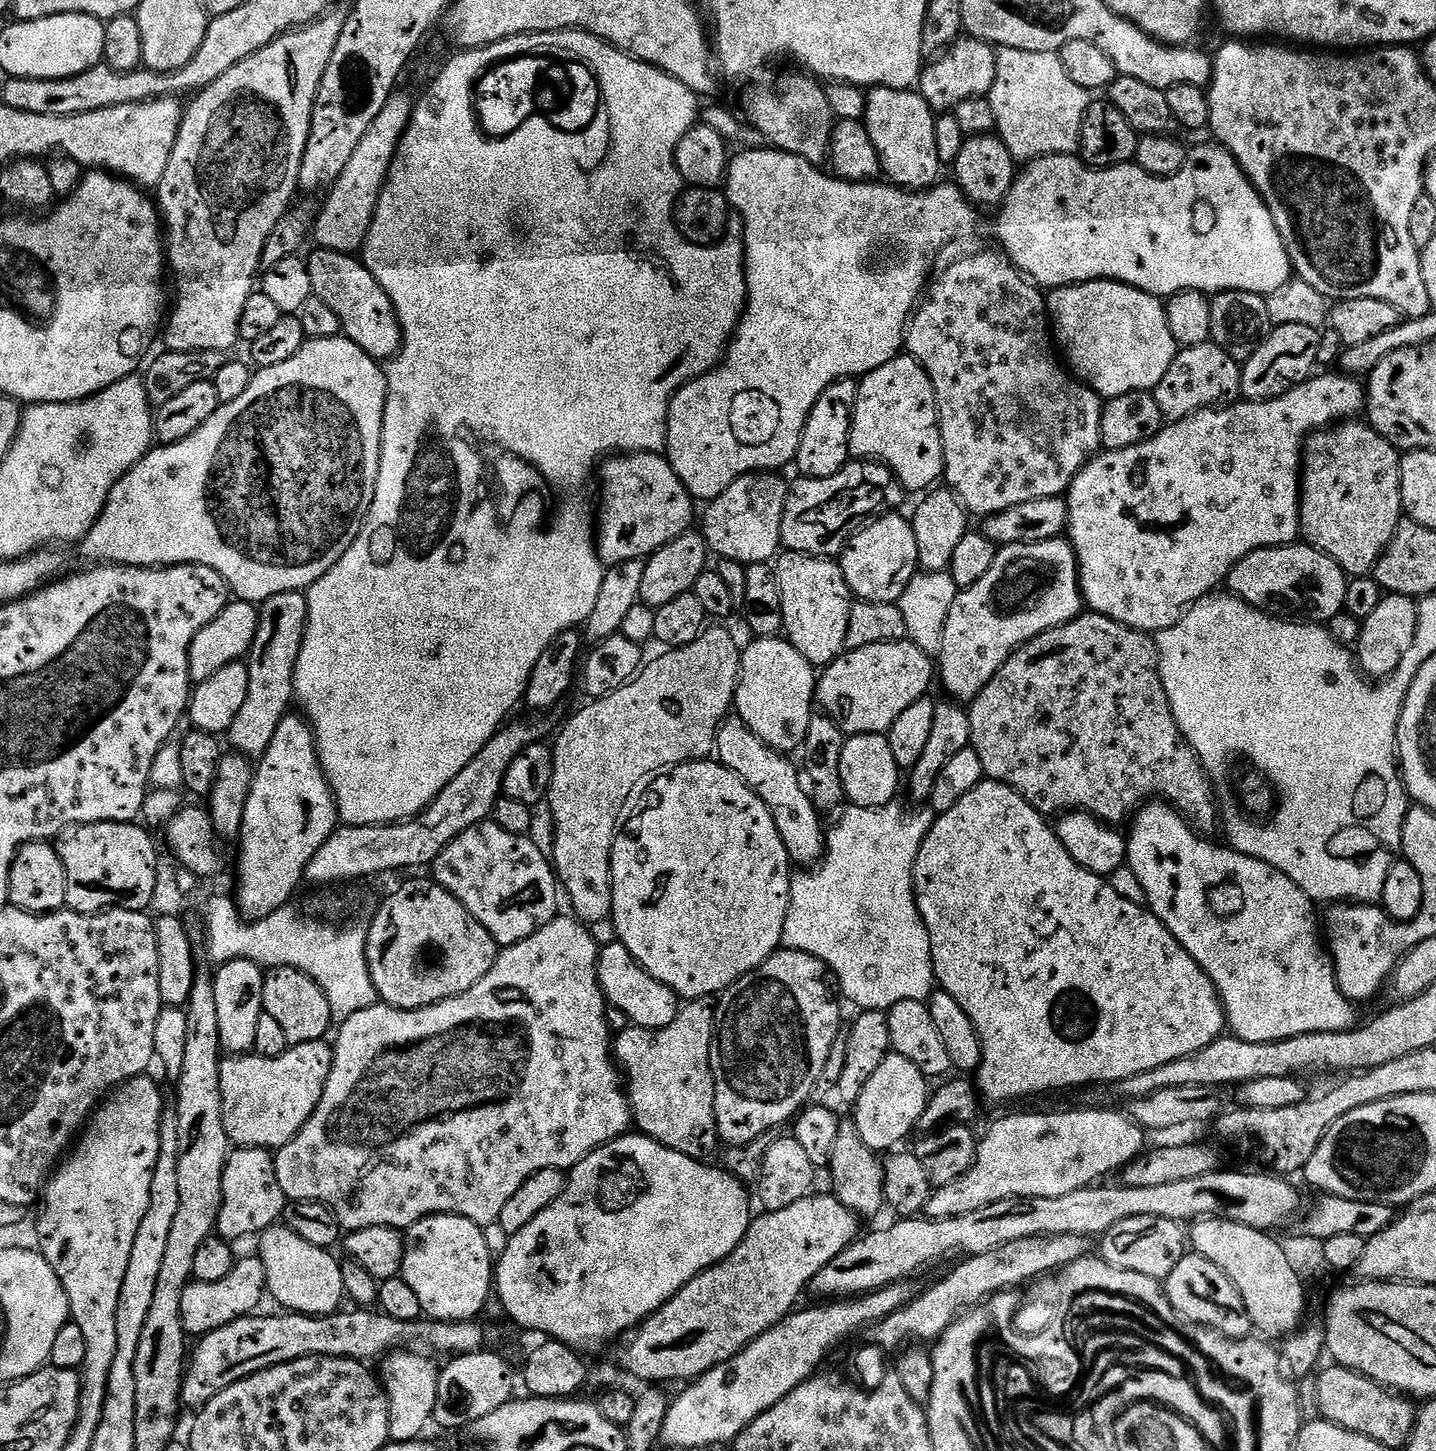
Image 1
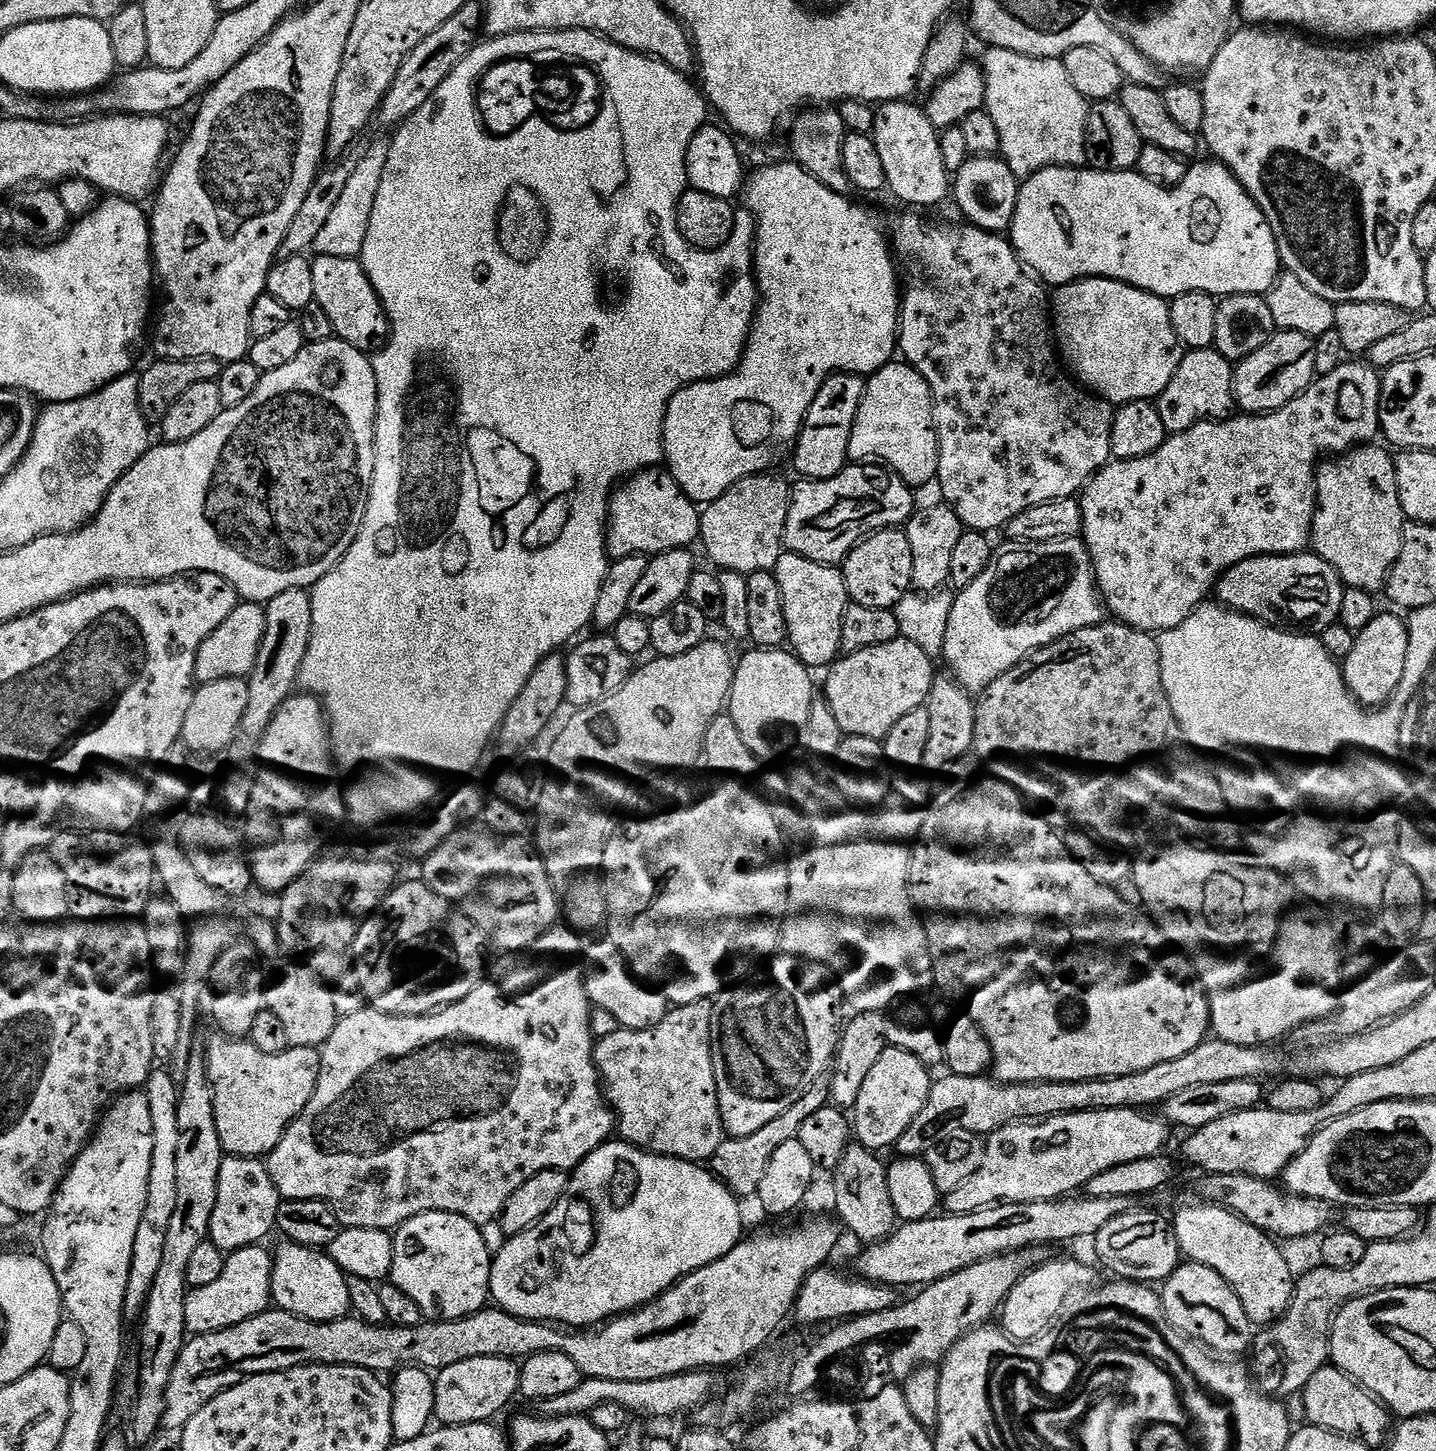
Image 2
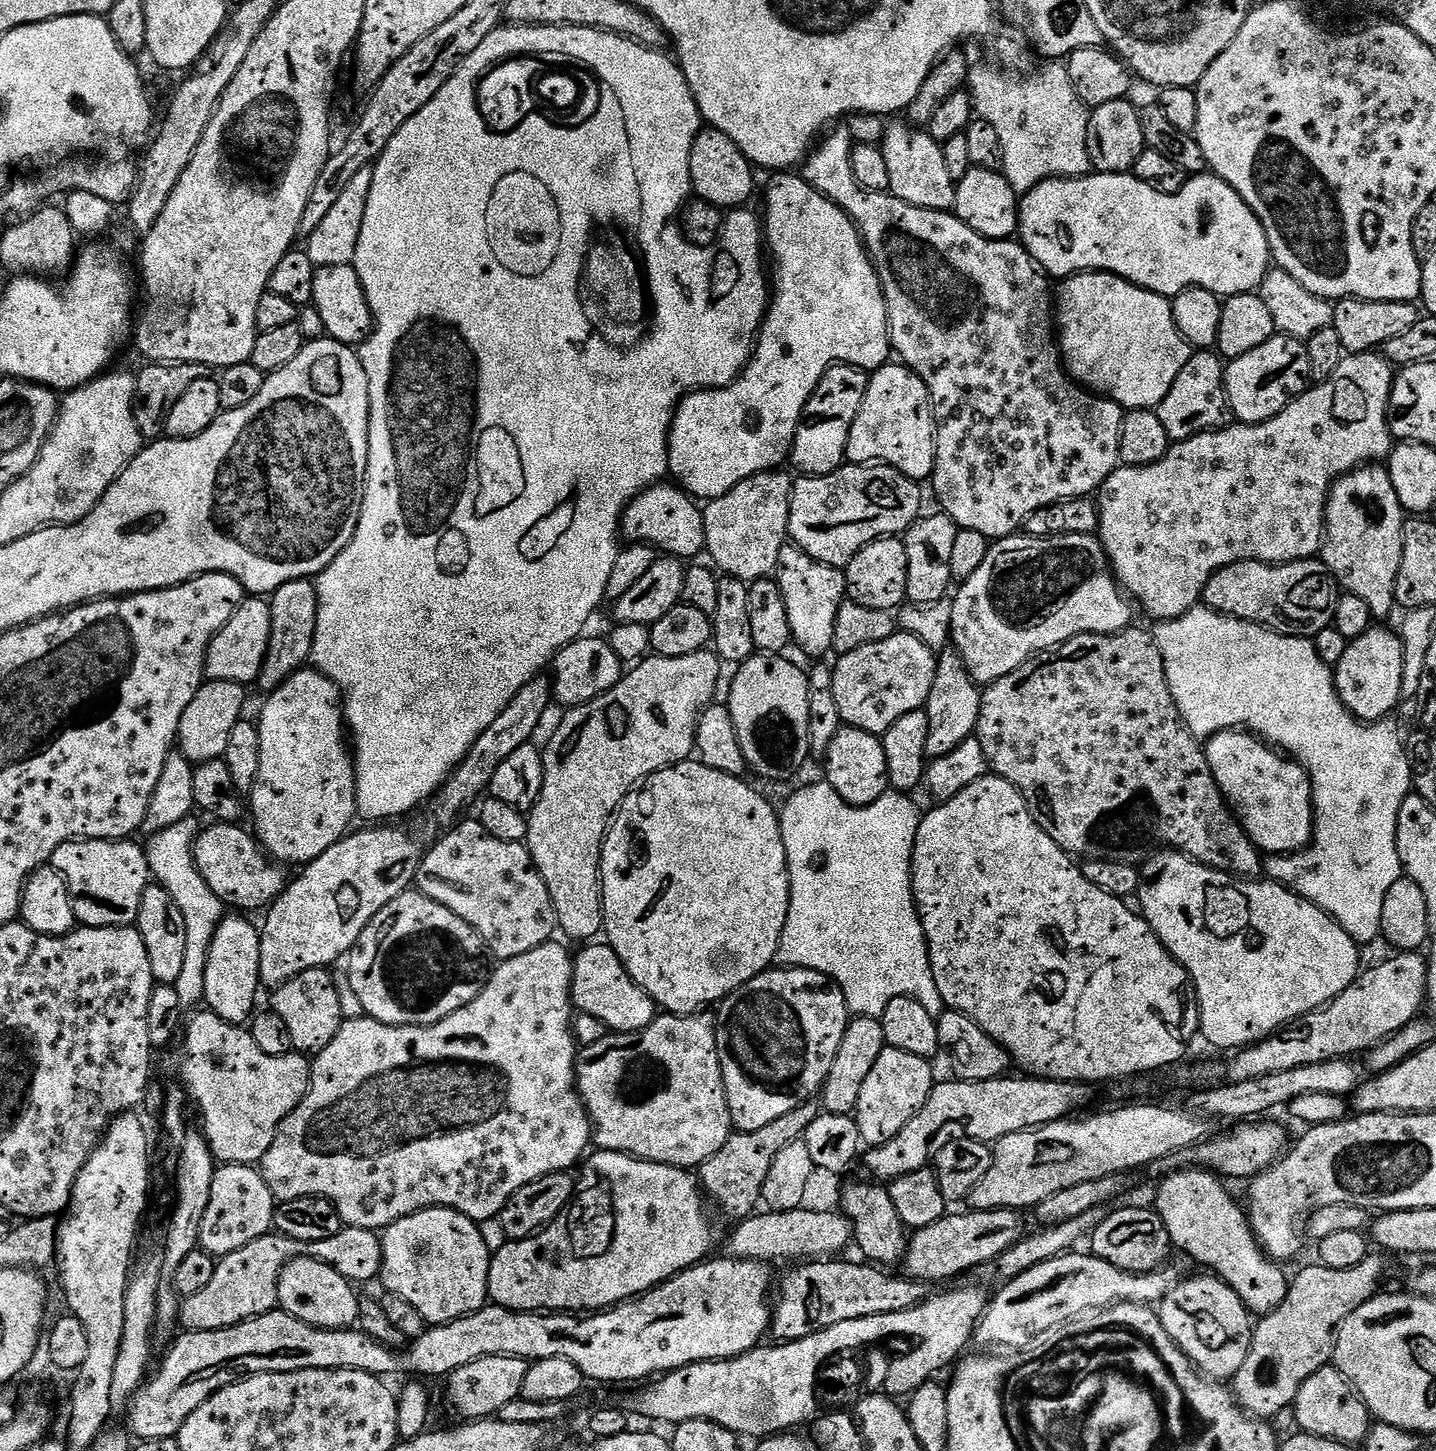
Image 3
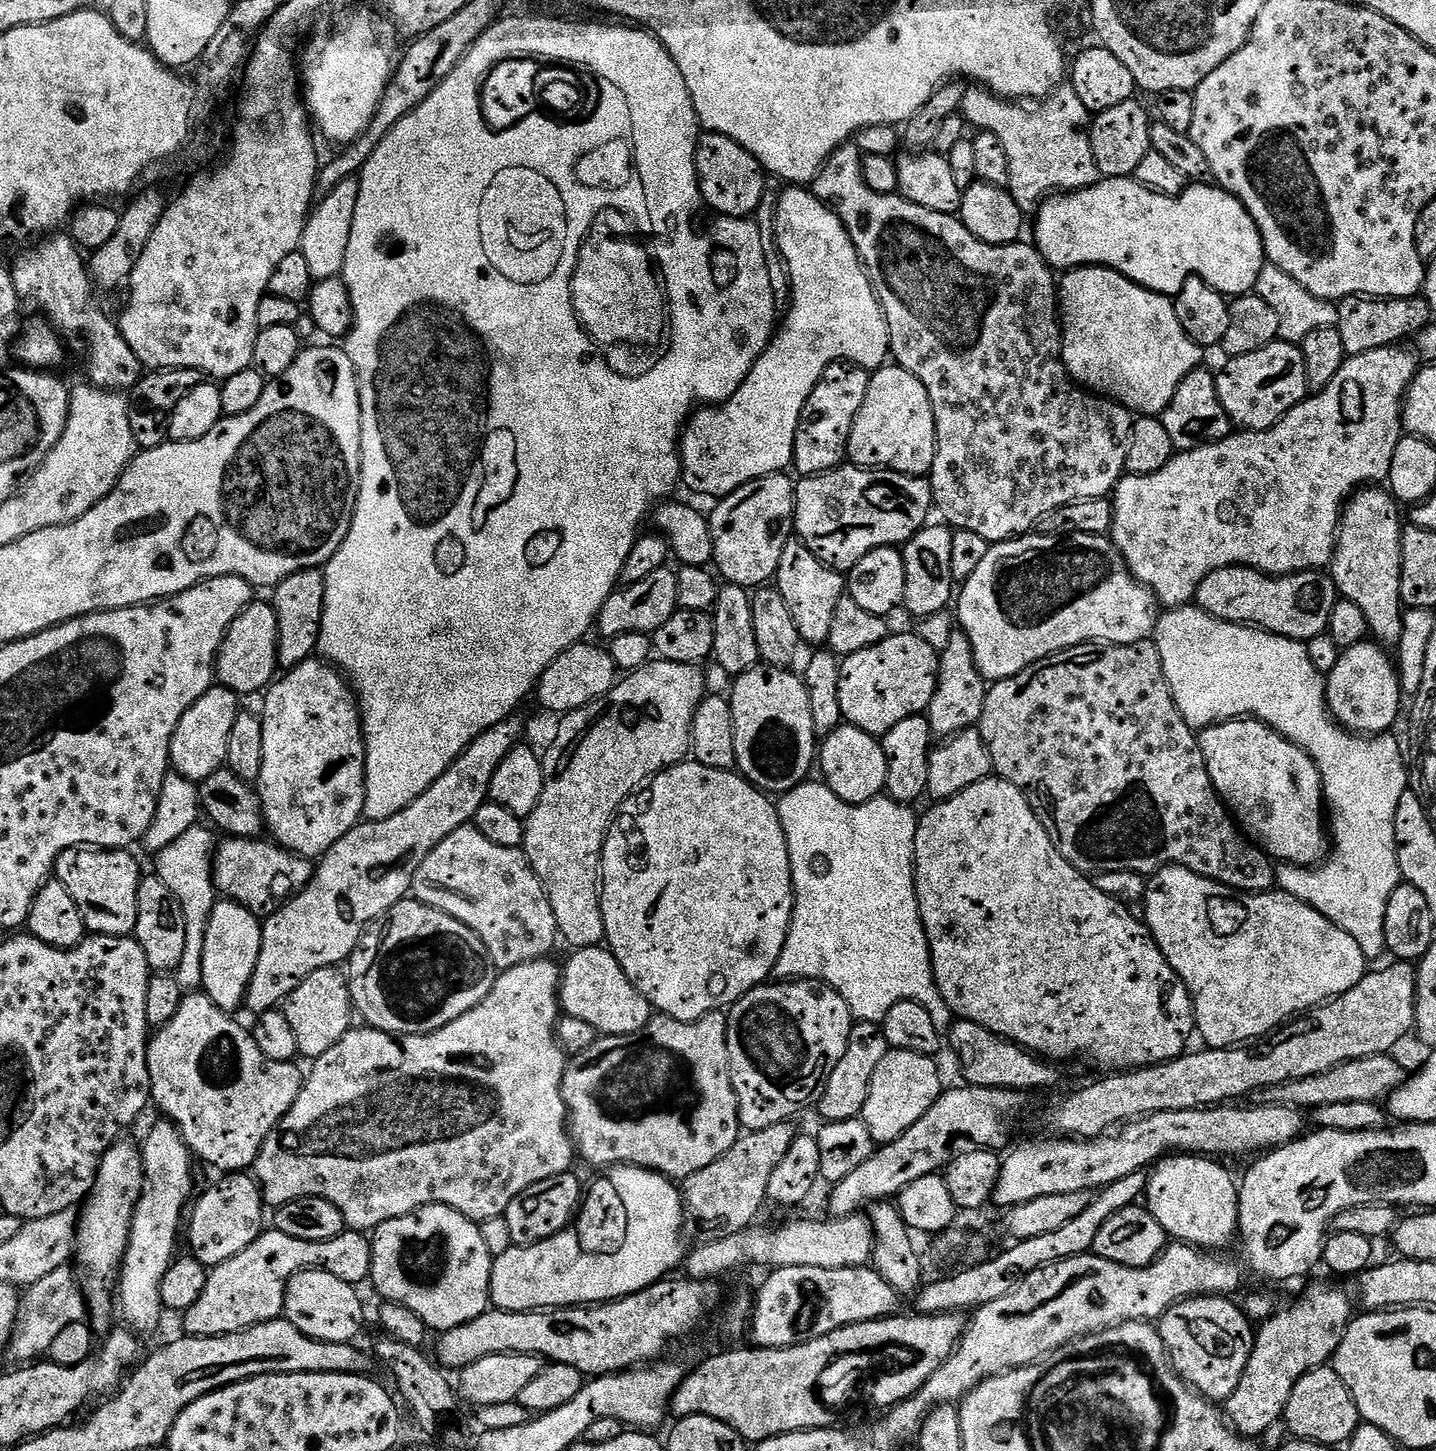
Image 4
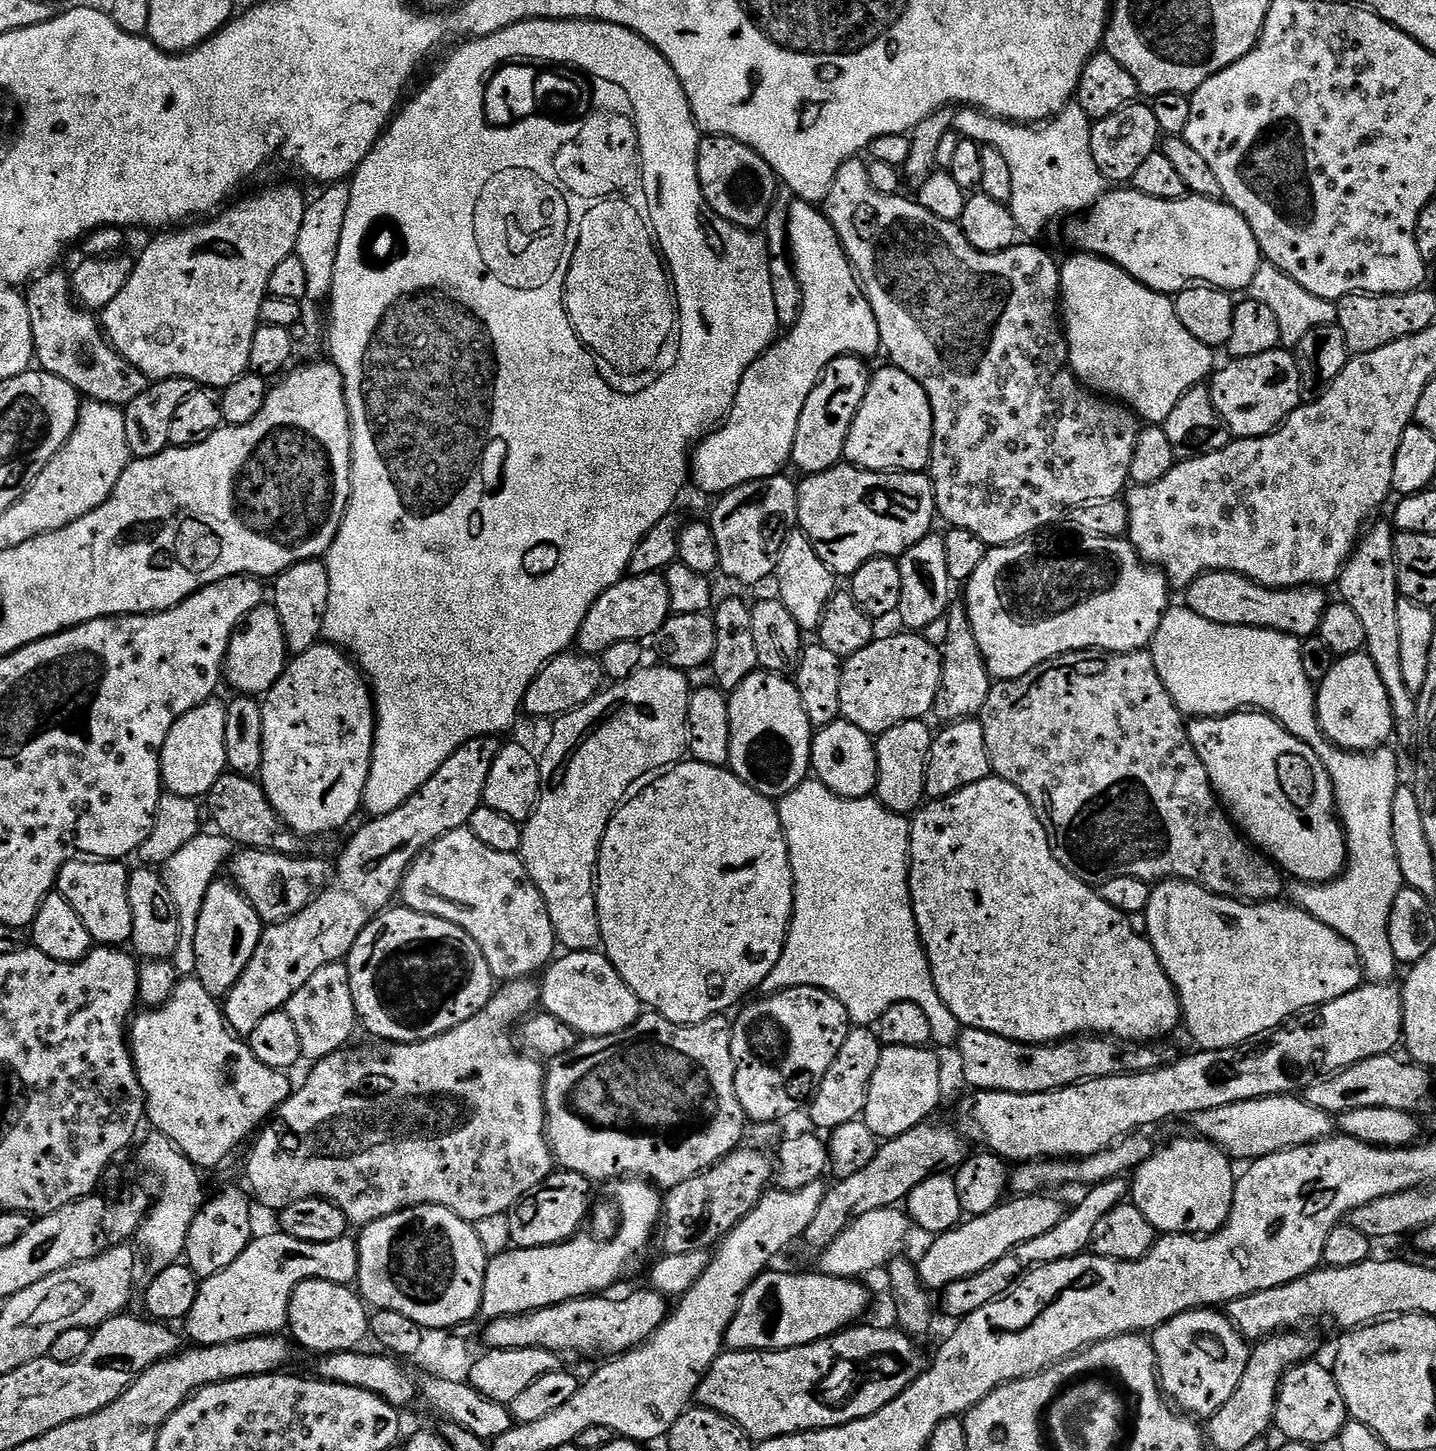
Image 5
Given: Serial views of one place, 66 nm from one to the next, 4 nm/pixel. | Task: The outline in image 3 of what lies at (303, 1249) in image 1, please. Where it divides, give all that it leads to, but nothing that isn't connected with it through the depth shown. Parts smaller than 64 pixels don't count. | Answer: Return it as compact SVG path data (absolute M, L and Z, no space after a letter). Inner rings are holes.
M309 1256L291 1260L282 1270L278 1282L279 1307L294 1318L315 1328L351 1328L360 1319L361 1297L352 1281L342 1278L338 1270Z

